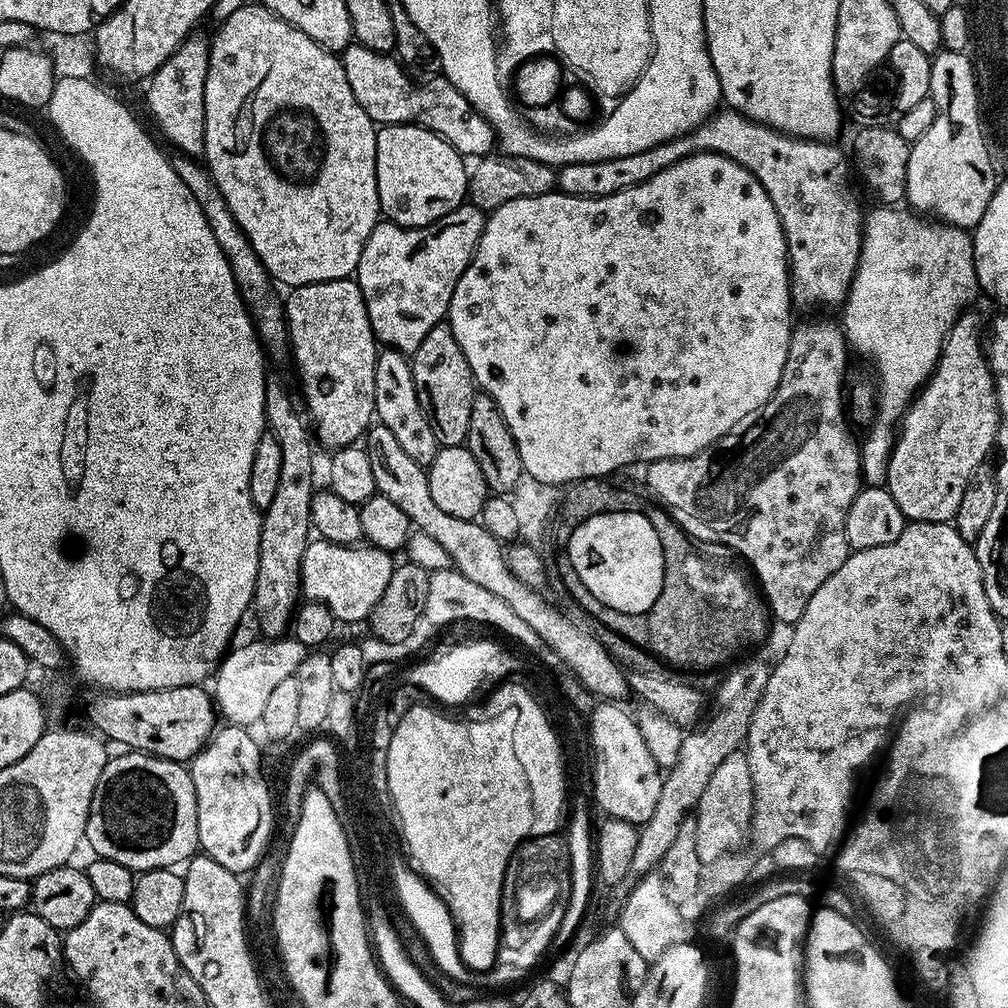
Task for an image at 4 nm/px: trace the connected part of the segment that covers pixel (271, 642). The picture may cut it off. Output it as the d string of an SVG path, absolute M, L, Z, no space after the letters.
M283 636L277 639L267 639L267 638L257 638L258 640L254 642L248 642L238 648L233 647L222 659L218 666L214 681L216 680L215 686L212 686L212 693L214 697L214 702L219 710L219 713L224 717L224 715L229 719L227 720L231 725L237 727L251 727L252 724L256 723L256 725L261 721L262 711L266 708L267 699L270 698L271 691L278 686L279 682L282 682L283 679L288 678L290 676L295 675L295 672L305 660L306 656L308 655L308 650L302 643L298 642L295 637L293 636Z

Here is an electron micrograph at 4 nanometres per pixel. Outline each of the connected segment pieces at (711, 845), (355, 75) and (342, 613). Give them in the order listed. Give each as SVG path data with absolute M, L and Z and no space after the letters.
M738 750L734 754L726 754L718 770L714 770L706 790L702 790L702 798L695 806L694 815L698 826L696 848L698 858L706 866L715 865L717 860L735 853L740 843L747 841L752 826L754 810L754 782L750 782L750 762L747 751Z
M355 42L344 49L342 59L346 82L350 82L350 90L354 90L358 106L366 110L373 124L419 124L422 128L437 132L465 158L487 156L497 147L496 131L490 122L486 122L486 118L482 118L482 114L478 114L478 110L474 110L474 106L470 106L470 102L466 102L464 95L455 88L412 84L411 78L403 72L405 69L391 55L366 50L366 46Z
M313 539L305 546L301 558L300 590L307 599L322 602L334 614L338 622L356 624L359 620L367 621L378 600L386 591L394 569L393 553L384 552L381 548L371 546L353 546L350 544L332 544L328 540Z

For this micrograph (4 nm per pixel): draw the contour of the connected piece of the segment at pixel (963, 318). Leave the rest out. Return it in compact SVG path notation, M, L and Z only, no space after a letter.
M972 310L957 316L944 340L931 376L924 381L918 395L902 417L896 443L893 444L892 454L888 458L886 487L894 502L898 502L898 510L902 510L909 521L926 524L951 521L958 510L958 502L962 502L966 482L970 482L974 470L978 470L978 466L989 459L988 451L993 451L996 431L1000 428L1000 407L996 401L996 383L988 368L986 348L979 336L980 320Z

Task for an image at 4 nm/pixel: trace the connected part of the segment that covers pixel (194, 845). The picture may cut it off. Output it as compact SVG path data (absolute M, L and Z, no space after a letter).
M131 750L121 753L109 759L94 789L87 846L96 851L93 853L99 859L122 862L137 874L151 868L175 869L183 865L197 855L200 846L191 771L178 760Z

